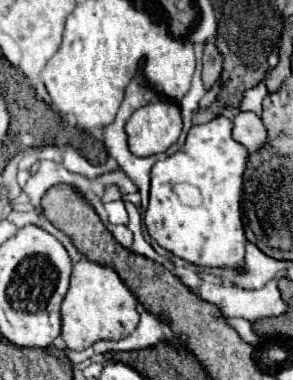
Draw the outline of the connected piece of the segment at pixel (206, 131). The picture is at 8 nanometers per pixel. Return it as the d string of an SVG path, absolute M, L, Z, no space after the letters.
M248 111L238 113L234 117L234 139L232 121L216 117L210 123L194 125L182 151L152 167L150 205L144 215L146 229L160 247L192 265L242 269L246 237L240 217L240 197L248 151L256 153L266 145L262 119Z

